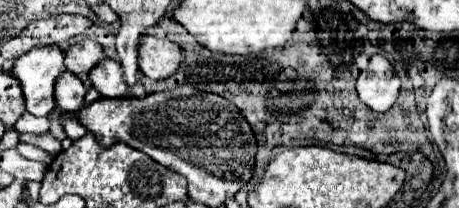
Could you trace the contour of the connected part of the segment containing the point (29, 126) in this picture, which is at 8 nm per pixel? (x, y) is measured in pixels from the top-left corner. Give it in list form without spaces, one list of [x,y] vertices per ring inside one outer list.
[[[22,113],[22,117],[16,123],[18,133],[46,133],[50,127],[48,117],[32,117],[30,113]]]

